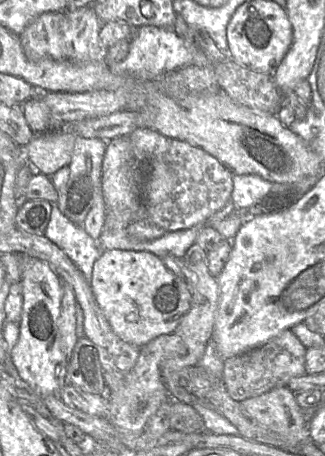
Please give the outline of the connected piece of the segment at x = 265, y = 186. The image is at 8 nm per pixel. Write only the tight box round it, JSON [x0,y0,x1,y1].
[231,174,274,210]

